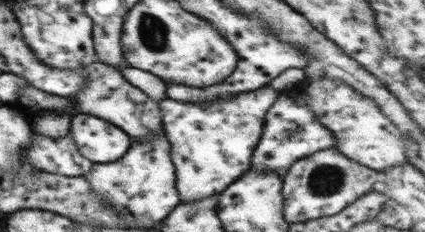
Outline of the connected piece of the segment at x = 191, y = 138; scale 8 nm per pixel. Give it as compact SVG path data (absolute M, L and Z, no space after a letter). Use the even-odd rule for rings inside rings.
M260 88L208 106L174 99L158 102L161 112L164 110L163 129L171 144L175 187L182 203L221 193L251 168L250 156L261 139L264 118L279 93L272 88Z

